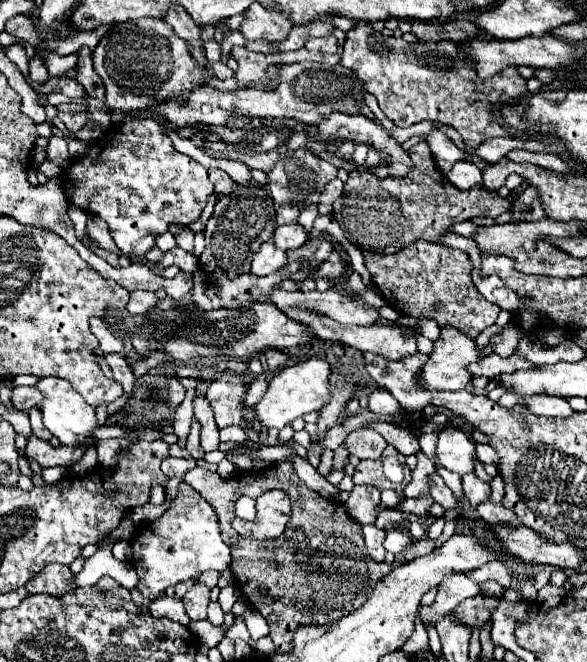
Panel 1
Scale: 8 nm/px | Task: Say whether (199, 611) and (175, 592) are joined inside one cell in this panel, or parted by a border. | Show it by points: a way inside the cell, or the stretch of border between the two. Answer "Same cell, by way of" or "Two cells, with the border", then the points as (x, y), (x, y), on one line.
Two cells, with the border (181, 600), (183, 599), (183, 596), (185, 596), (185, 594), (196, 584), (196, 581)

